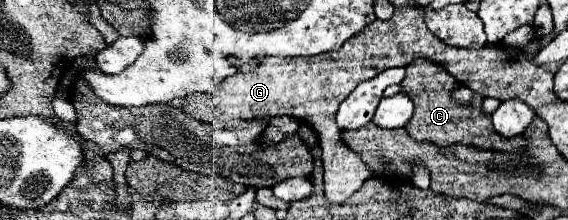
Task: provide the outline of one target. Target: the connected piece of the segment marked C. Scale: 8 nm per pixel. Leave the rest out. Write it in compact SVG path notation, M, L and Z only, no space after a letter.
M416 60L406 68L406 78L402 80L402 92L412 98L414 114L406 124L406 132L416 142L434 144L440 148L448 148L452 144L466 144L480 150L502 150L502 152L526 152L526 138L502 138L494 126L490 116L482 112L482 98L474 96L470 106L462 106L452 98L452 90L458 88L458 82L438 64L430 60Z

